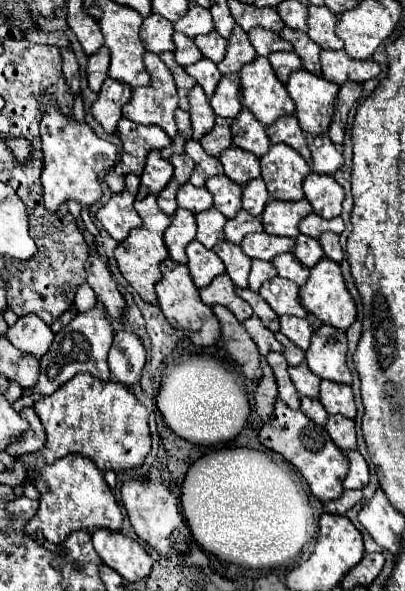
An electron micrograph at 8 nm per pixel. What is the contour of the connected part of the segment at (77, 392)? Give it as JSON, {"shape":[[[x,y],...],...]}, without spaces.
{"shape":[[[79,373],[59,391],[35,403],[33,409],[47,433],[47,443],[41,449],[47,465],[75,453],[91,459],[101,473],[127,471],[141,467],[151,451],[151,433],[147,425],[149,411],[127,387],[117,381],[103,383],[91,375]]]}

